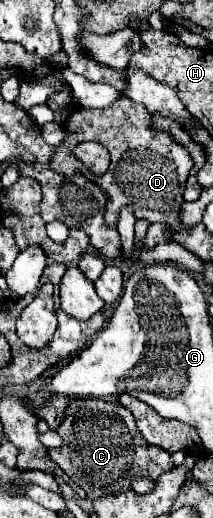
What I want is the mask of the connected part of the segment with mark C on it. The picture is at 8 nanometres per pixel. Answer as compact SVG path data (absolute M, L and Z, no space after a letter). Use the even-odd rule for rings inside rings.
M69 399L65 417L57 429L63 445L47 449L49 457L69 475L89 499L133 491L133 483L141 477L157 479L161 473L173 471L171 453L149 445L135 427L133 415L119 403L109 399Z

